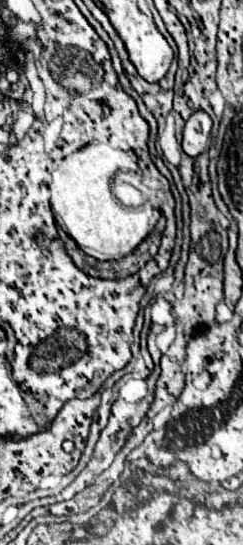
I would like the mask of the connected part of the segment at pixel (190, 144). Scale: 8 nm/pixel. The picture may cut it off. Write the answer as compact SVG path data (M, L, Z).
M198 110L194 112L186 126L184 126L184 134L182 134L182 150L196 158L198 154L202 154L204 150L208 150L208 140L210 140L210 130L212 130L212 120L206 112Z

